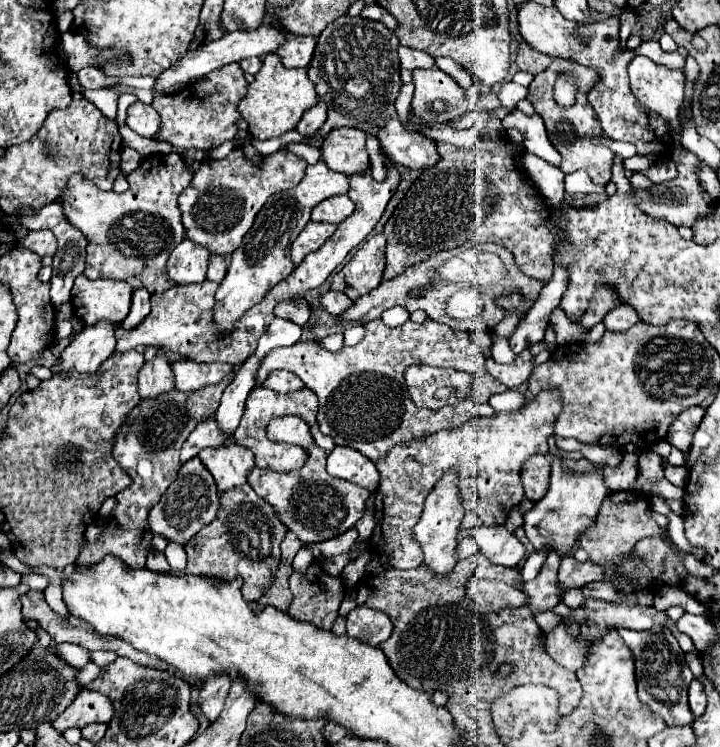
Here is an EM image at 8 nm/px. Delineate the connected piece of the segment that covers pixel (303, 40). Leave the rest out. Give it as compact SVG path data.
M286 31L284 43L274 51L284 67L308 67L310 55L314 53L316 37L292 35Z

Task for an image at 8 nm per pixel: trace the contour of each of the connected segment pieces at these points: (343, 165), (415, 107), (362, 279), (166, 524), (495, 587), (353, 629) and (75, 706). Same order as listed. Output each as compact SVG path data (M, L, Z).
M352 127L330 131L322 143L322 159L330 169L344 175L354 175L358 171L370 169L366 135Z
M440 69L414 71L414 87L416 87L416 91L414 91L414 99L412 99L412 113L420 121L446 123L446 121L454 121L470 111L470 101L466 97L466 93L456 85L456 81L450 75L446 75Z
M382 233L368 237L350 261L334 275L332 289L346 293L354 301L366 295L366 291L378 287L384 275L384 247L386 237Z
M194 457L180 467L176 481L166 489L166 493L156 503L156 507L150 509L148 525L152 533L158 533L168 541L186 545L204 525L216 519L218 507L220 507L220 497L218 497L216 481L210 475L210 471L204 467L204 463L198 457Z
M472 577L466 589L470 601L478 603L482 609L500 611L500 609L518 609L528 605L528 597L522 591L504 582Z
M356 607L346 615L346 629L350 637L362 639L370 645L380 645L392 633L392 621L376 609Z
M90 689L80 691L74 703L54 721L56 731L64 731L68 727L86 727L90 723L110 723L112 719L112 703L102 693L94 693Z

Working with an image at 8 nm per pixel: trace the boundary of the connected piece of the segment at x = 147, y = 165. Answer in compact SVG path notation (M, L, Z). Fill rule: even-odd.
M160 153L144 157L140 167L126 177L130 187L124 193L106 193L92 183L80 185L80 175L72 175L70 189L62 193L60 201L68 221L88 239L84 269L88 279L122 279L134 289L146 287L150 293L162 293L174 285L166 275L166 259L184 239L176 199L190 185L192 173L182 159L172 157Z

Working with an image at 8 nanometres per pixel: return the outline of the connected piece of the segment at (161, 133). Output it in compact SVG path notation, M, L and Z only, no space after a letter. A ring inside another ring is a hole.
M238 63L224 65L210 75L206 75L202 81L192 83L192 87L184 87L182 91L174 95L154 97L152 107L160 113L162 125L153 139L168 141L176 149L204 149L210 151L224 141L232 139L238 133L236 123L242 119L238 111L238 103L244 99L248 91L248 83L244 79L244 71Z

